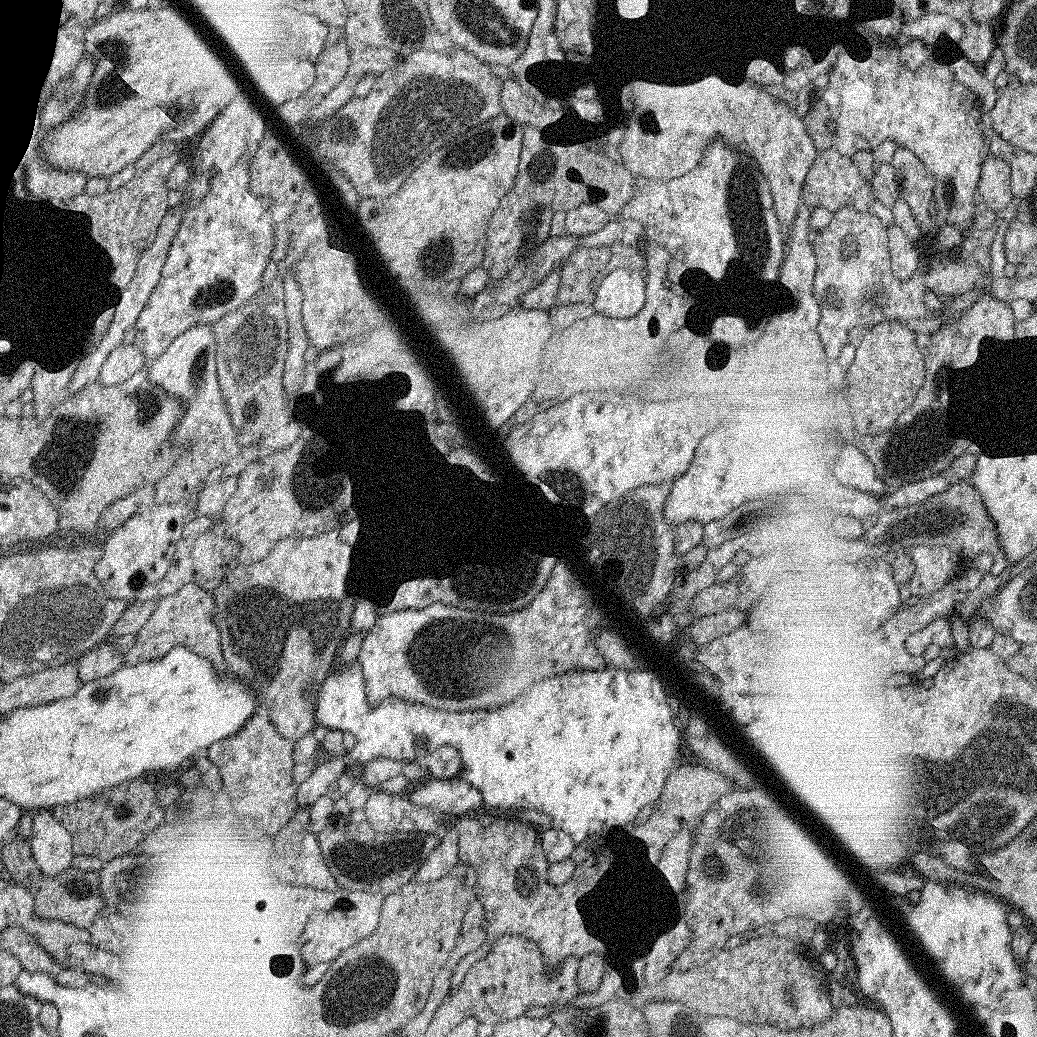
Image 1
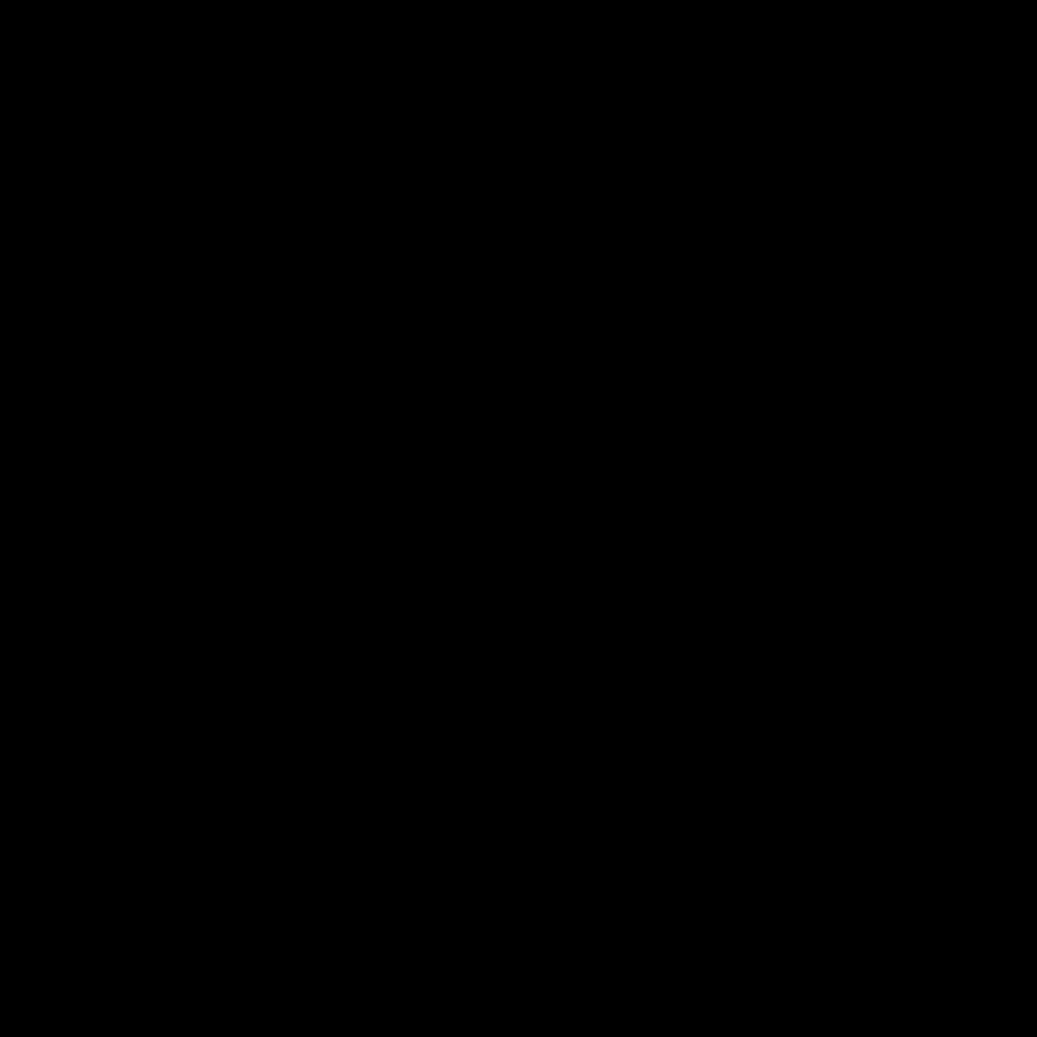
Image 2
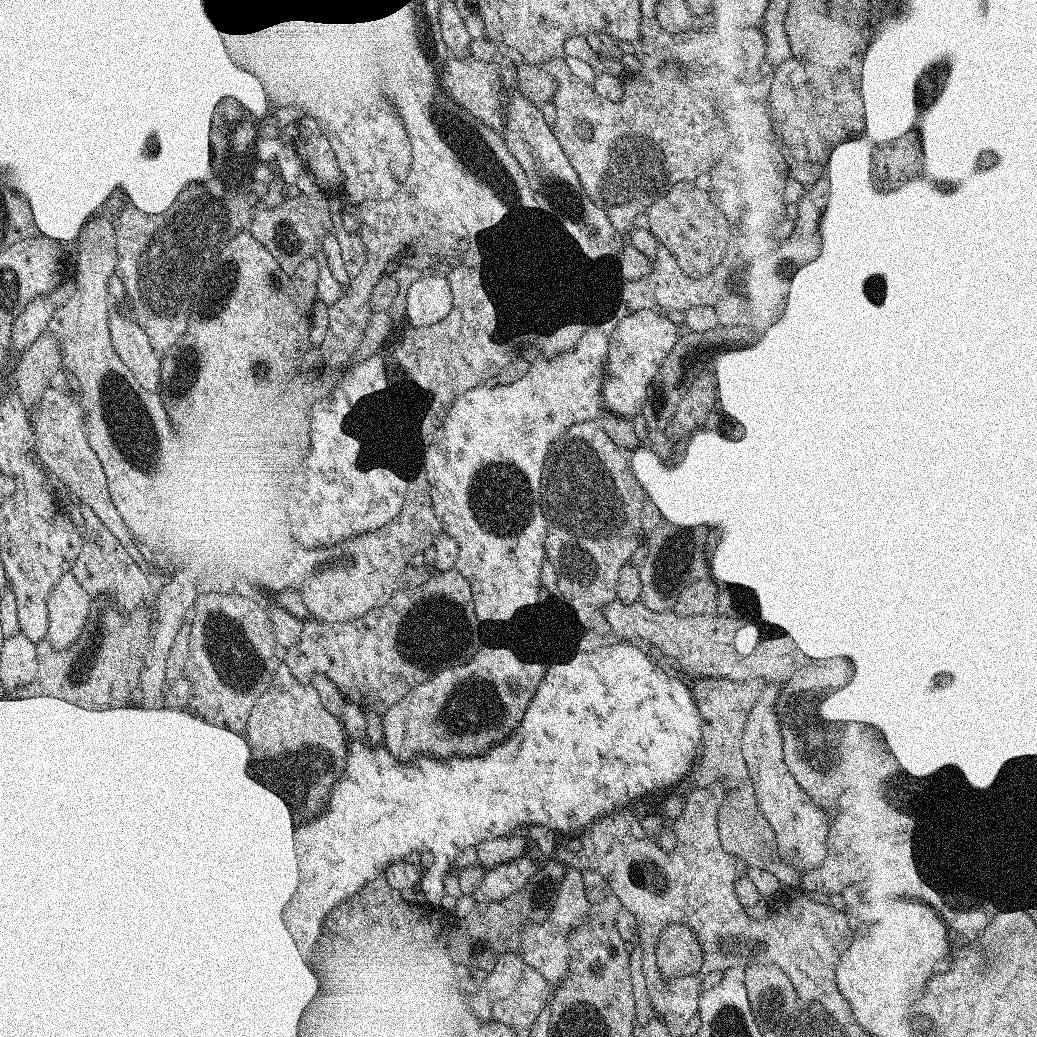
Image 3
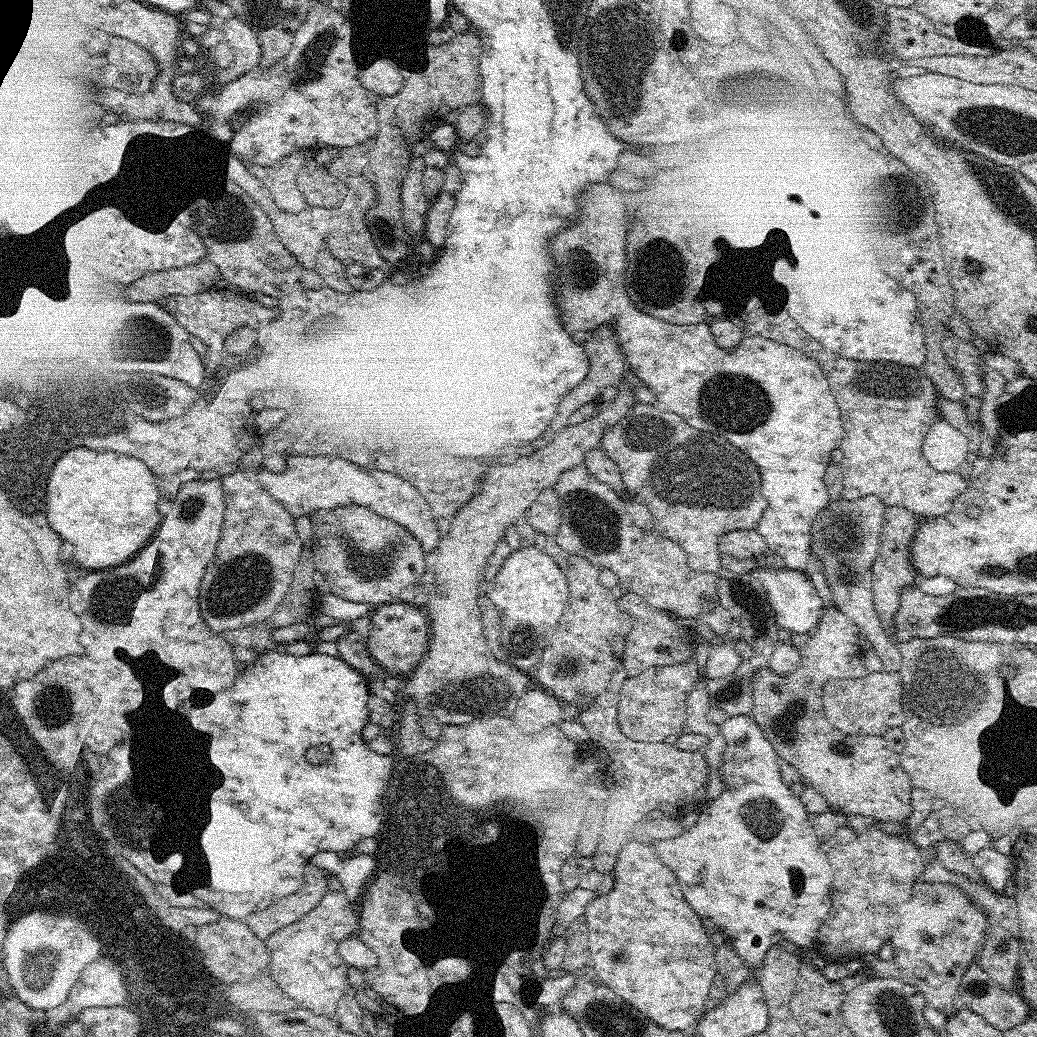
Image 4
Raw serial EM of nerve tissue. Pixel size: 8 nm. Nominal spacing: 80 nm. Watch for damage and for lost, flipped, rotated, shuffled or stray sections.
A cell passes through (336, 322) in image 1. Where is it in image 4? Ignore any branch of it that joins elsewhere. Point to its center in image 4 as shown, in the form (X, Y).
(1011, 124)

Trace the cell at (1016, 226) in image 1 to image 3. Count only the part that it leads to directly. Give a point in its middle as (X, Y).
(669, 100)

